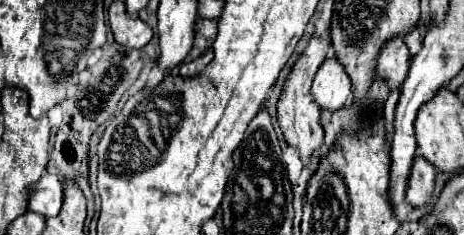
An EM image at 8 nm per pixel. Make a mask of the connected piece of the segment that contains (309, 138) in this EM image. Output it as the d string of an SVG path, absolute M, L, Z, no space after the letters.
M317 35L311 37L307 49L303 51L301 59L293 65L291 73L289 73L289 79L283 87L283 95L277 103L277 121L281 125L281 131L285 135L285 141L297 149L303 165L307 167L311 163L311 157L313 153L321 147L323 143L323 127L319 123L319 107L315 107L315 101L311 99L311 83L313 83L313 77L315 77L315 71L321 67L321 63L325 61L325 55L327 55L327 49L329 49L329 35L325 35L325 39L319 39Z

